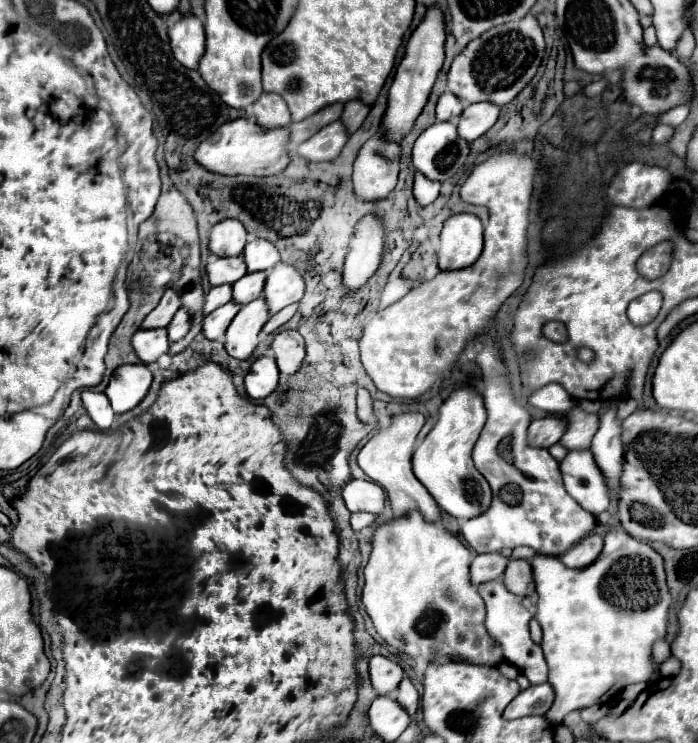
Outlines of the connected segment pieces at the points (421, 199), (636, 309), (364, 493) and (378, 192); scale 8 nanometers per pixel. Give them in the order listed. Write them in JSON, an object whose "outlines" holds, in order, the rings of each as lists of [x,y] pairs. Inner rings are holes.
{"outlines":[[[[416,173],[412,193],[414,193],[414,199],[416,199],[418,205],[422,205],[422,207],[430,205],[440,193],[440,183],[438,181],[428,181],[422,173]]],[[[646,293],[638,299],[634,299],[628,308],[627,315],[630,321],[636,326],[643,326],[651,322],[662,307],[662,297],[660,293]]],[[[350,479],[342,489],[342,499],[348,507],[348,511],[368,511],[368,513],[380,513],[386,503],[386,495],[382,487],[374,481],[360,481]]],[[[378,131],[374,137],[370,137],[356,161],[354,161],[354,175],[352,175],[352,181],[354,181],[354,191],[358,197],[362,197],[364,201],[378,201],[378,199],[384,199],[392,193],[392,189],[396,187],[396,181],[398,181],[398,157],[400,157],[400,145],[398,143],[392,143],[384,137],[382,131]]]]}

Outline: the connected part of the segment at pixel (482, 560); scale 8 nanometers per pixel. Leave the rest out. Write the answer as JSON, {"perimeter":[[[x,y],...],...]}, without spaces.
{"perimeter":[[[484,553],[484,555],[476,555],[472,565],[470,565],[470,575],[472,575],[472,583],[480,585],[484,581],[492,581],[496,577],[500,577],[504,573],[508,565],[508,557],[504,557],[502,553]]]}

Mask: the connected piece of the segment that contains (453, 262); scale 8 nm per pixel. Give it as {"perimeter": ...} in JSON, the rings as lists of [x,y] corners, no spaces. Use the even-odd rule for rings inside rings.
{"perimeter":[[[452,215],[442,229],[438,265],[444,271],[466,269],[482,253],[482,223],[476,215]]]}

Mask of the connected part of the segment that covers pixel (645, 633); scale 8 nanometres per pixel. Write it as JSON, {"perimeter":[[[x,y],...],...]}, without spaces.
{"perimeter":[[[614,523],[612,531],[604,537],[600,557],[584,569],[568,569],[558,557],[546,555],[538,555],[530,563],[538,591],[536,617],[544,633],[540,645],[550,669],[548,683],[552,681],[556,693],[556,699],[544,717],[552,723],[562,723],[564,713],[602,703],[608,693],[616,693],[616,689],[624,689],[628,683],[646,683],[654,671],[650,663],[652,643],[666,637],[668,611],[672,607],[662,557],[648,543],[628,537],[618,523]]]}

